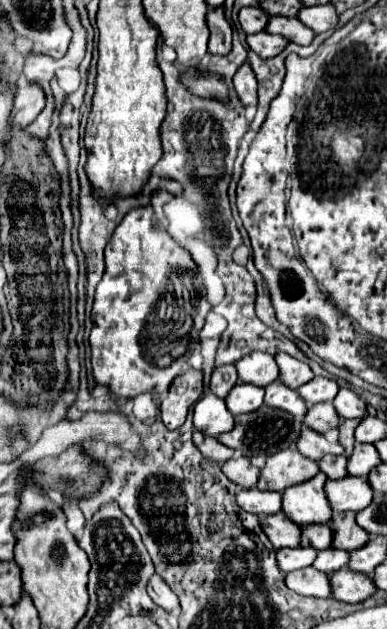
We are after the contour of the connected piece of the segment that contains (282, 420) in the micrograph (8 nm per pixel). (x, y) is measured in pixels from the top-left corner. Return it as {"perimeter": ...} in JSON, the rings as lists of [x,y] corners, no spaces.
{"perimeter":[[[263,405],[253,413],[235,417],[235,429],[229,433],[223,433],[219,437],[219,441],[223,441],[223,445],[227,445],[231,449],[241,451],[245,457],[253,457],[253,455],[269,457],[281,449],[293,449],[297,443],[297,435],[301,435],[301,427],[303,427],[303,423],[299,419],[295,419],[293,415],[289,415],[287,411]]]}

